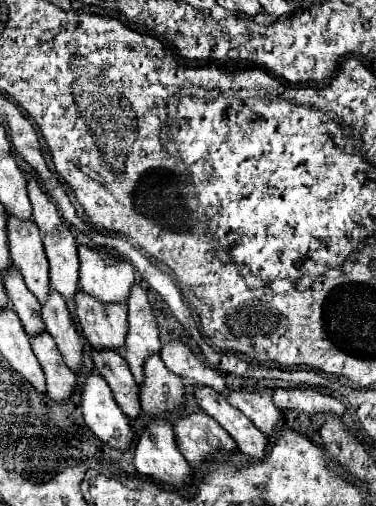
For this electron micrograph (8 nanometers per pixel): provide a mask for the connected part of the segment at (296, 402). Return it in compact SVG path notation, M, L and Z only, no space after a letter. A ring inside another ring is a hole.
M293 387L293 389L273 389L273 403L279 409L295 409L303 413L331 413L331 415L343 415L345 405L325 393L319 393L311 387Z

